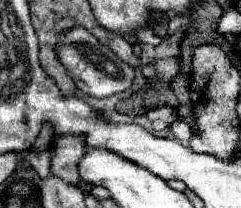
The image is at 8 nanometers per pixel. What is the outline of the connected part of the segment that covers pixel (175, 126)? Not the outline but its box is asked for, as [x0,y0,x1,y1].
[171,120,191,142]

